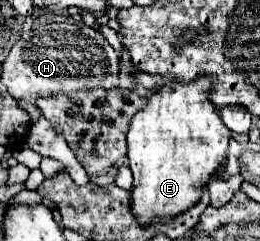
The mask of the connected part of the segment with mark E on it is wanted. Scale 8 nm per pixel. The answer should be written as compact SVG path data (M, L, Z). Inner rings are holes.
M208 75L188 83L168 79L148 93L144 109L132 117L128 129L128 159L134 175L132 213L140 223L152 217L168 219L190 209L200 199L200 187L224 161L232 131L210 101L210 87Z

